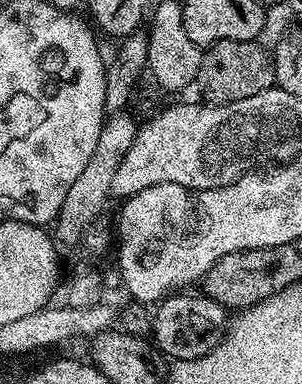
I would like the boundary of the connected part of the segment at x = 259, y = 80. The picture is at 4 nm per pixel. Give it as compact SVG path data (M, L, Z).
M220 40L218 44L206 47L195 68L195 84L197 80L200 99L210 106L230 104L274 87L274 57L268 51L265 53L259 45L252 40Z

